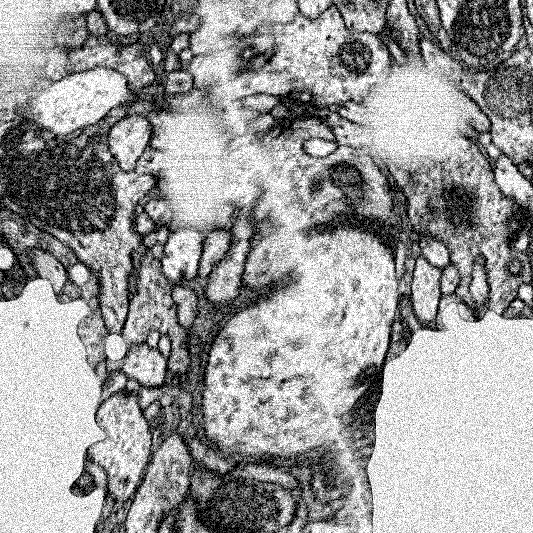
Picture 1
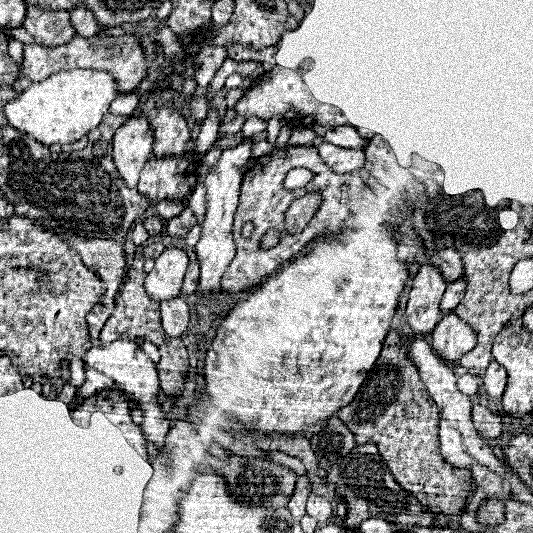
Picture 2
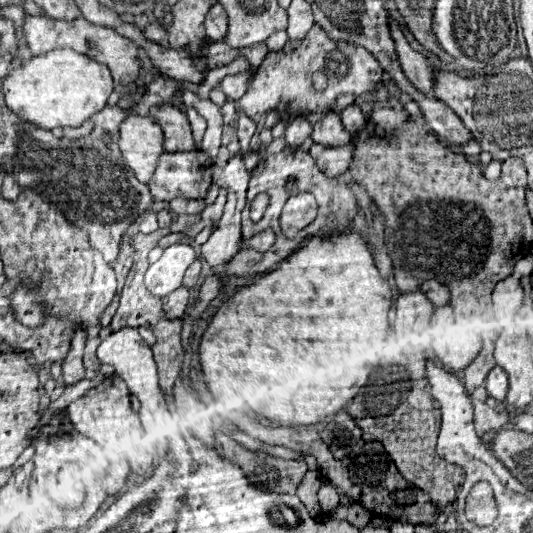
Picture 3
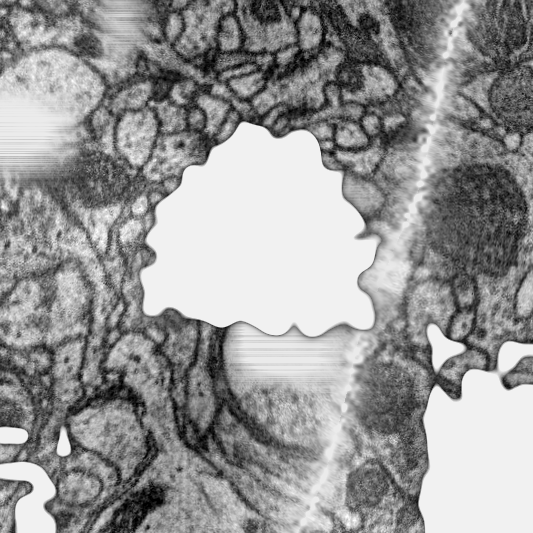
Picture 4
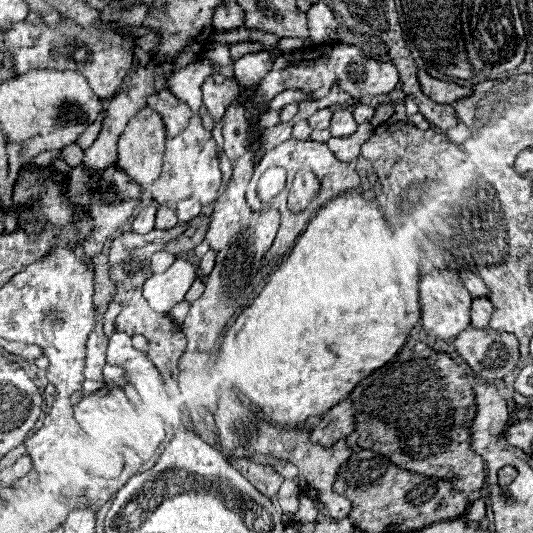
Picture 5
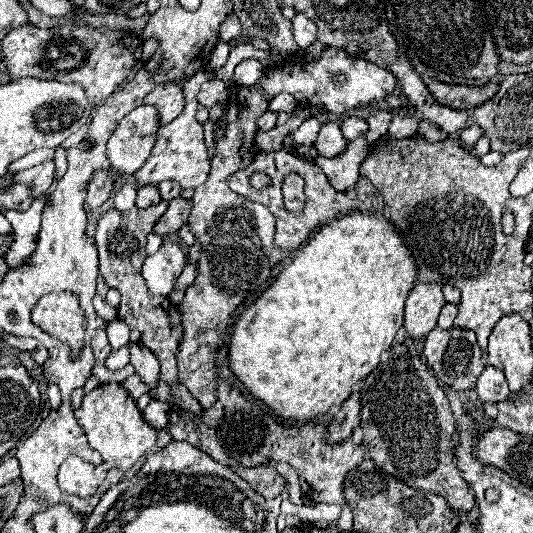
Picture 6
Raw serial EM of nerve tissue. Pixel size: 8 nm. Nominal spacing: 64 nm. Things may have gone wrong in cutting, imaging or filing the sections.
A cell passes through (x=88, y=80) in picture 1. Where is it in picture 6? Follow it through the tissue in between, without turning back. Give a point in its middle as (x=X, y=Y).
(x=14, y=119)

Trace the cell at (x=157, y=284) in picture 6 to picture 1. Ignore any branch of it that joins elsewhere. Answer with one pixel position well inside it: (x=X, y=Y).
(x=180, y=261)

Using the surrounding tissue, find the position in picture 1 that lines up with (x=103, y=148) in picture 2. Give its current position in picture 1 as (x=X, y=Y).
(x=99, y=138)

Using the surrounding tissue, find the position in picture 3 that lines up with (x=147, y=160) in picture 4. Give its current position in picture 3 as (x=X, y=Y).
(x=156, y=177)

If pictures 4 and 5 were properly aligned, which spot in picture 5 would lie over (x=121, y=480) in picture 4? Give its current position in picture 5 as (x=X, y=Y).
(x=140, y=462)

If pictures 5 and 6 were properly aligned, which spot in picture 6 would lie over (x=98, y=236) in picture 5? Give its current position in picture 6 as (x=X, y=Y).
(x=86, y=226)

